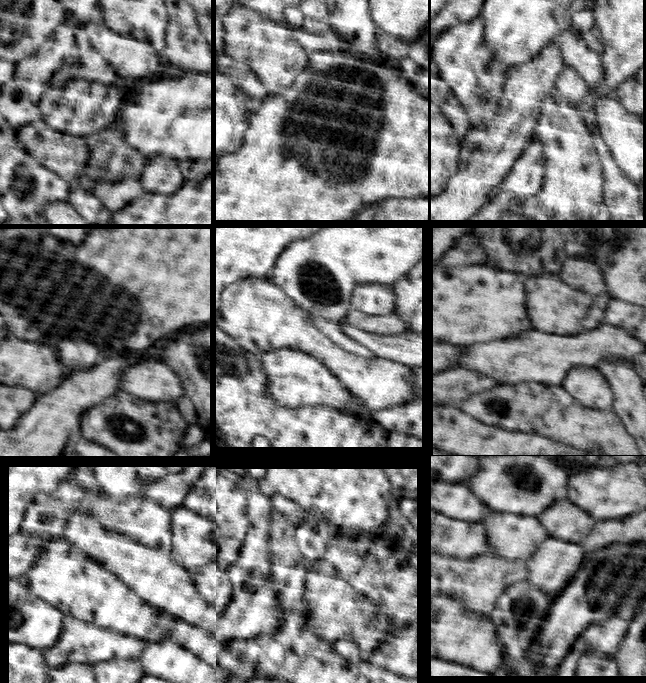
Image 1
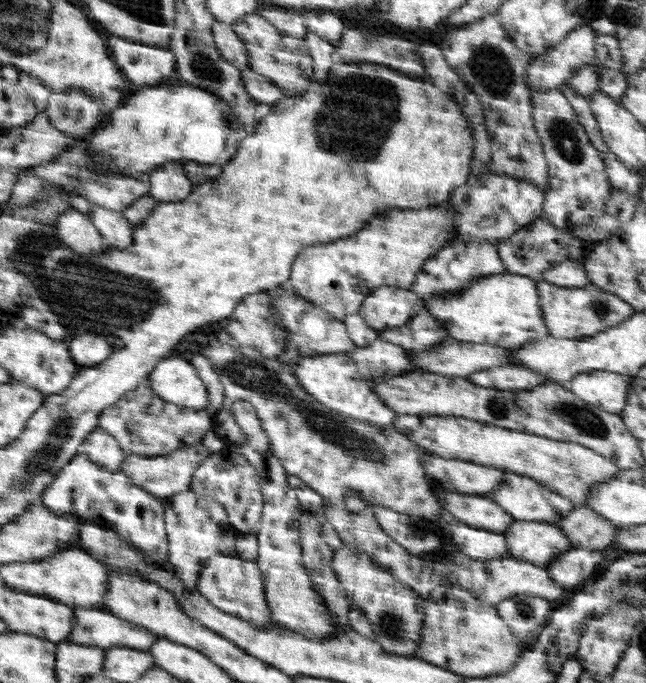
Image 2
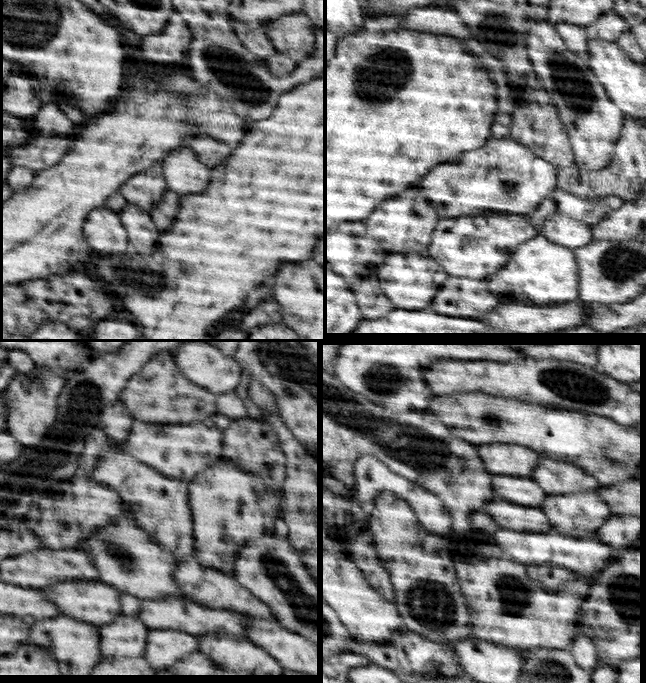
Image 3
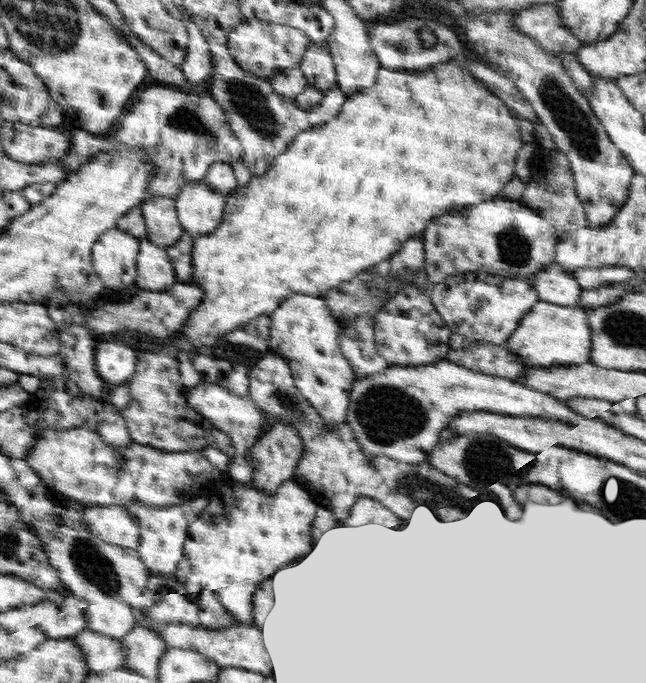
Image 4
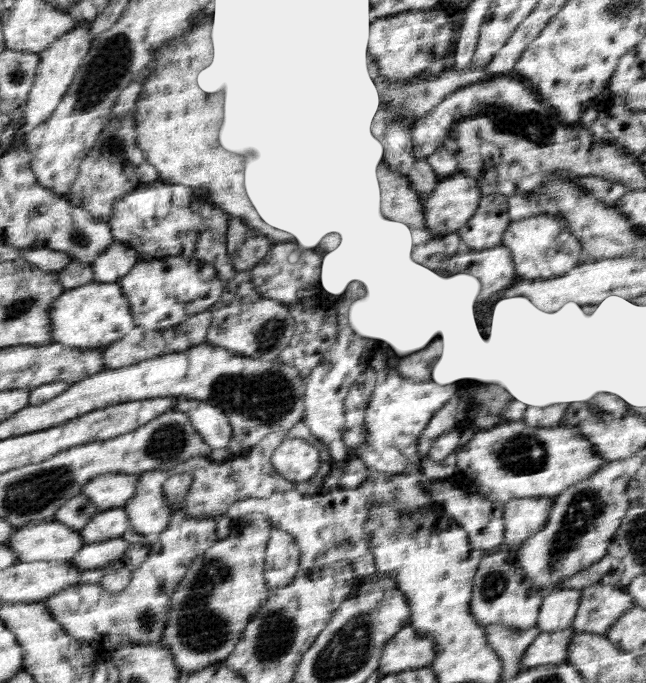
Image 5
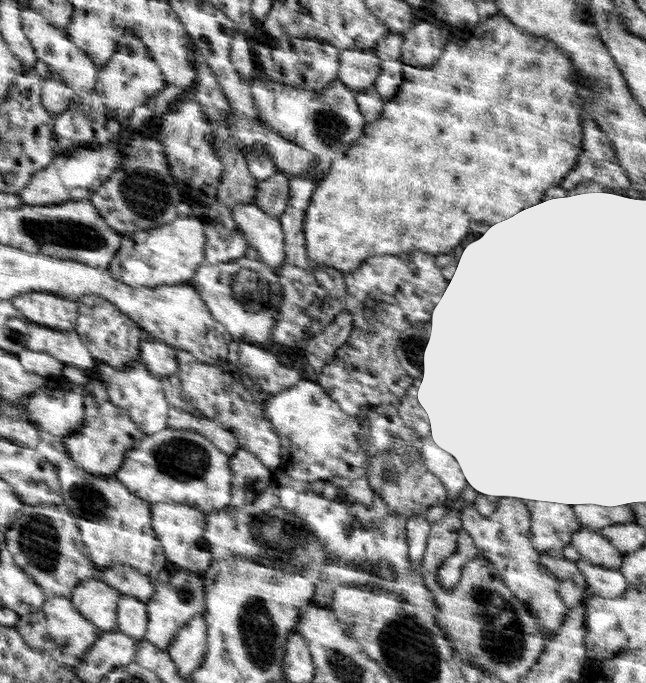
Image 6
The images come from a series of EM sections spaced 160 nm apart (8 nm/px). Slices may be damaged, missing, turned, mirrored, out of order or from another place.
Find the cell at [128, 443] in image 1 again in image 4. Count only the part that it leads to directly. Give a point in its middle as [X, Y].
[160, 416]

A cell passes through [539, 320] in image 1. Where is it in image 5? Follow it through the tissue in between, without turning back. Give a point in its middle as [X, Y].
[13, 301]

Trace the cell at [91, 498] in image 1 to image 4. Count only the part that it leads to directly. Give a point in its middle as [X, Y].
[164, 530]

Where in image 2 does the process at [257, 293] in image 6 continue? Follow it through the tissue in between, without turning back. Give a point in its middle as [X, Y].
[113, 224]

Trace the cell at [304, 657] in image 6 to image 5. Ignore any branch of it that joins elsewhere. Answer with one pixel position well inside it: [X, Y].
[407, 650]

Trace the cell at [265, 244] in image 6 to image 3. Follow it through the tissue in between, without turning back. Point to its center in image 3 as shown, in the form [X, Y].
[185, 173]

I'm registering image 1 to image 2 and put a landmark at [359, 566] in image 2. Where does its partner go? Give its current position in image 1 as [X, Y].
[344, 579]

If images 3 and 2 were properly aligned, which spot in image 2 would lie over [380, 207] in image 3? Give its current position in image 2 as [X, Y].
[366, 239]

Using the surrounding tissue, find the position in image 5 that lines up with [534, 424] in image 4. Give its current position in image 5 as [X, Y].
[123, 404]

